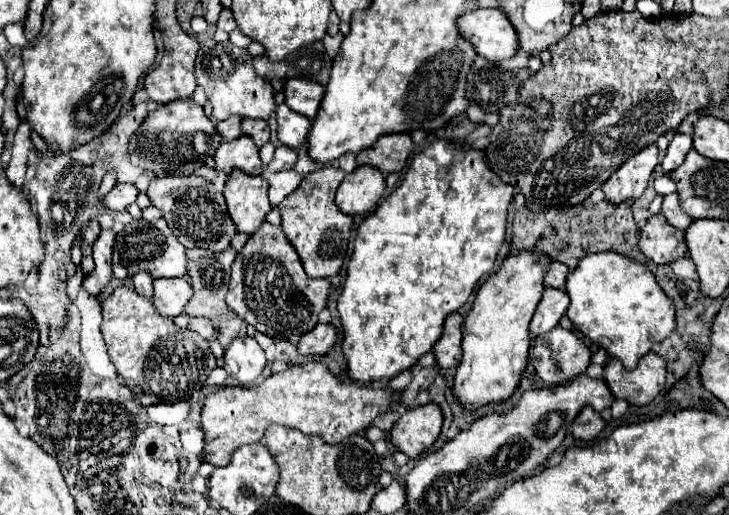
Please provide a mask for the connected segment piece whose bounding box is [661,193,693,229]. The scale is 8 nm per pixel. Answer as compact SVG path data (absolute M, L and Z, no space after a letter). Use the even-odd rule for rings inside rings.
M671 193L671 195L665 195L663 199L663 209L661 213L667 217L667 221L677 227L677 229L687 229L687 225L691 225L691 217L681 209L679 205L679 195L677 193Z

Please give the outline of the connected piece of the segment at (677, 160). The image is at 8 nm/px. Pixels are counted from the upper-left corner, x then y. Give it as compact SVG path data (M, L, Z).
M677 133L673 137L673 141L669 143L669 149L667 149L667 155L663 157L663 171L665 173L671 173L675 167L679 167L685 159L685 155L689 153L689 149L693 147L693 141L691 141L691 135L685 135L685 133Z

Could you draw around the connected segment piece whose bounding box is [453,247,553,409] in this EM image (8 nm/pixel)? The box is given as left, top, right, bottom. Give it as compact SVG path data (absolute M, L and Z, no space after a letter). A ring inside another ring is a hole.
M533 247L511 251L497 273L477 291L475 303L463 323L463 359L457 367L453 393L467 407L477 409L487 403L509 399L527 367L529 321L543 297L545 273L553 259Z

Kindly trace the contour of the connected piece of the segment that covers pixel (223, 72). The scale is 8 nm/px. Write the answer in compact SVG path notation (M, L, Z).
M209 37L197 53L195 75L197 75L197 85L207 93L213 105L213 117L217 121L223 121L235 113L253 119L269 119L277 111L271 79L257 75L249 51L235 47L231 41L219 43L213 37Z

